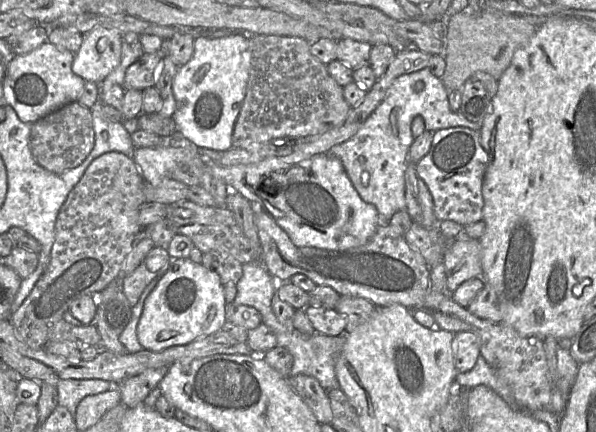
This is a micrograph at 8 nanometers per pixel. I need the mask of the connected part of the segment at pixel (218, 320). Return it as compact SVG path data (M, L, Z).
M190 258L173 259L168 271L145 301L137 328L138 340L145 350L161 352L172 346L185 345L203 339L222 330L222 326L227 321L227 305L224 285L216 272L205 268L201 263L193 262Z

